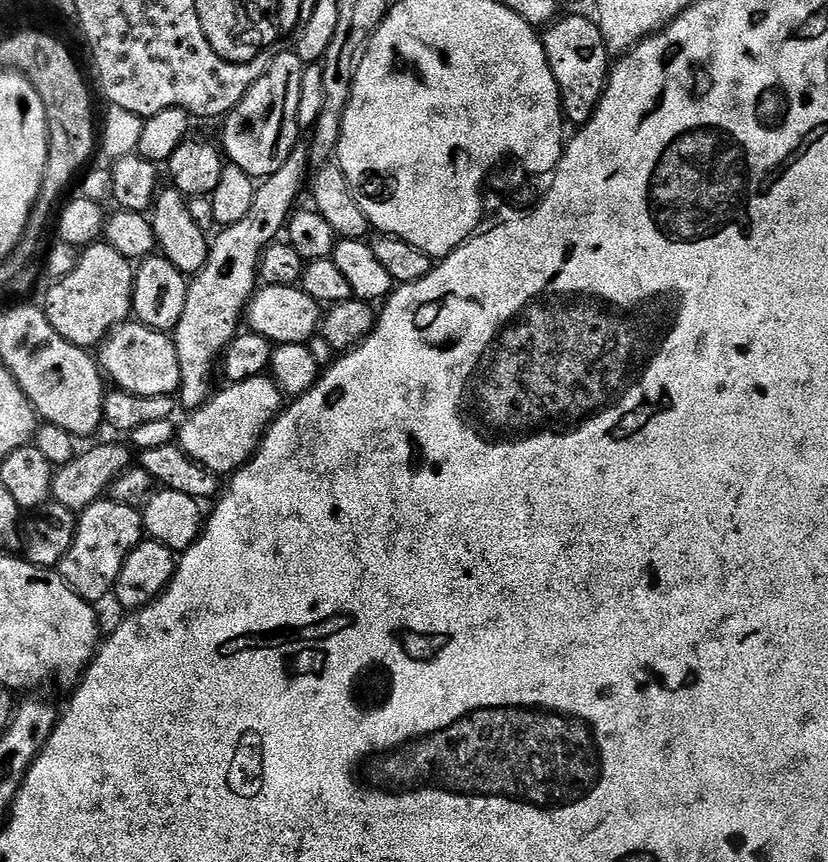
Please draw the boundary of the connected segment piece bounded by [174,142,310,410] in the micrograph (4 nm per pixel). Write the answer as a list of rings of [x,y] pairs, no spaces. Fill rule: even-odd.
[[[300,142],[290,154],[290,158],[282,162],[279,170],[274,170],[274,174],[259,181],[254,203],[242,217],[242,222],[221,227],[220,233],[217,231],[211,237],[208,257],[202,270],[189,279],[186,310],[182,310],[182,318],[174,329],[180,367],[178,400],[183,407],[185,404],[188,410],[195,410],[207,404],[213,395],[212,375],[218,372],[218,361],[241,331],[248,303],[257,291],[260,256],[269,244],[279,237],[276,235],[285,231],[297,207],[296,198],[303,186],[305,189],[309,176],[310,148],[307,143]]]

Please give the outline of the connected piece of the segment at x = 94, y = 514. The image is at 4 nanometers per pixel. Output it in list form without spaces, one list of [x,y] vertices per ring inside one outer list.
[[[111,498],[95,500],[89,508],[85,508],[83,512],[79,513],[74,542],[70,546],[66,558],[62,558],[62,562],[58,565],[60,577],[81,598],[89,602],[97,602],[96,600],[102,599],[107,592],[109,595],[115,589],[118,582],[118,574],[122,574],[122,566],[126,562],[126,558],[140,545],[141,540],[145,539],[145,536],[144,517],[137,509],[130,506],[122,506]]]

